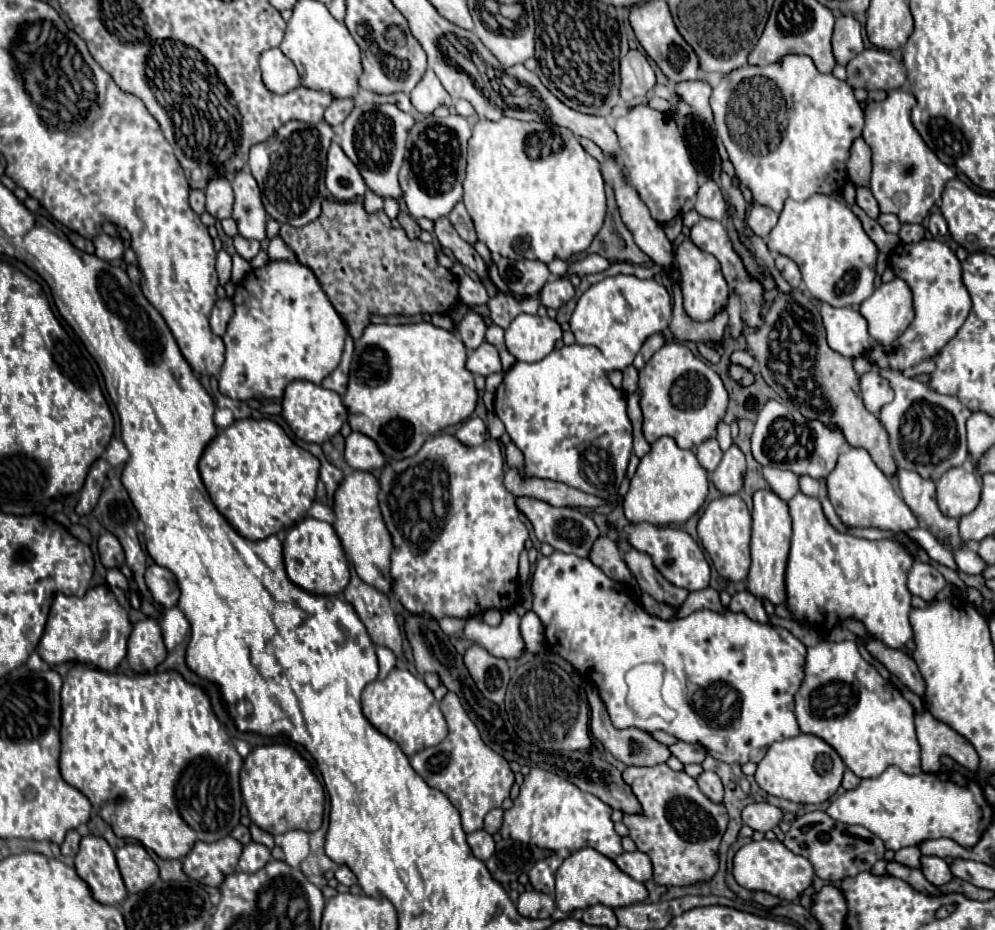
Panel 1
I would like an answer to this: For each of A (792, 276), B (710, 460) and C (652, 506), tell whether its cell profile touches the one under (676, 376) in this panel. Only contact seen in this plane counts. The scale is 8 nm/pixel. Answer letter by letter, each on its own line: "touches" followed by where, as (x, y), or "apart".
A: apart
B: touches (704, 441)
C: touches (674, 441)

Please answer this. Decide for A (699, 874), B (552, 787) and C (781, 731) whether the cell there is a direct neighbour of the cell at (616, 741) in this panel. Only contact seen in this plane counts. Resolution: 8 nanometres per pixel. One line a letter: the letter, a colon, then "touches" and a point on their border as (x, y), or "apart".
A: touches (645, 766)
B: apart
C: touches (608, 712)

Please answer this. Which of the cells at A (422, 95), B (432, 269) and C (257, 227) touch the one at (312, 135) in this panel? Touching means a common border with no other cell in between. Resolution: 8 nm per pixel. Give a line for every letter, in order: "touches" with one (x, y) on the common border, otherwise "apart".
A: apart
B: touches (312, 220)
C: touches (259, 190)

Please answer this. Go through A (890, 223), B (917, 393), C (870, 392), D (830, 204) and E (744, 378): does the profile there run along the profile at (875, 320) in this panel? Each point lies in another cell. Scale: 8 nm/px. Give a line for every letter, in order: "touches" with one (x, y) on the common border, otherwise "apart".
A: apart
B: apart
C: apart
D: touches (867, 297)
E: apart

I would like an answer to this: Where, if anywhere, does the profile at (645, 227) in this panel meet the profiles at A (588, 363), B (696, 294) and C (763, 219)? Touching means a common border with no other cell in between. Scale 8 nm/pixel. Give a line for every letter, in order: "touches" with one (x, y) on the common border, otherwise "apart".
A: apart
B: touches (677, 267)
C: apart

